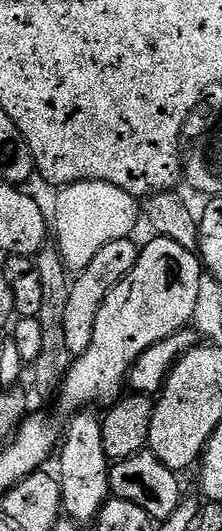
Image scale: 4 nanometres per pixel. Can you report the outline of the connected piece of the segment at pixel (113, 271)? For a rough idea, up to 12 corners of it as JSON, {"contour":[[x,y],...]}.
{"contour":[[133,237],[104,244],[70,284],[68,352],[88,352],[104,300],[136,268]]}

